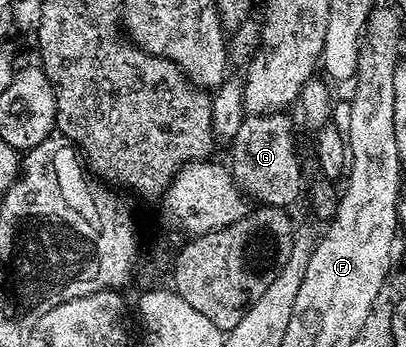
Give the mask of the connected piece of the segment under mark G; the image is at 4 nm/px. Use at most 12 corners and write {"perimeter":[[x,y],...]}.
{"perimeter":[[243,116],[229,146],[234,180],[262,205],[304,193],[294,125]]}

